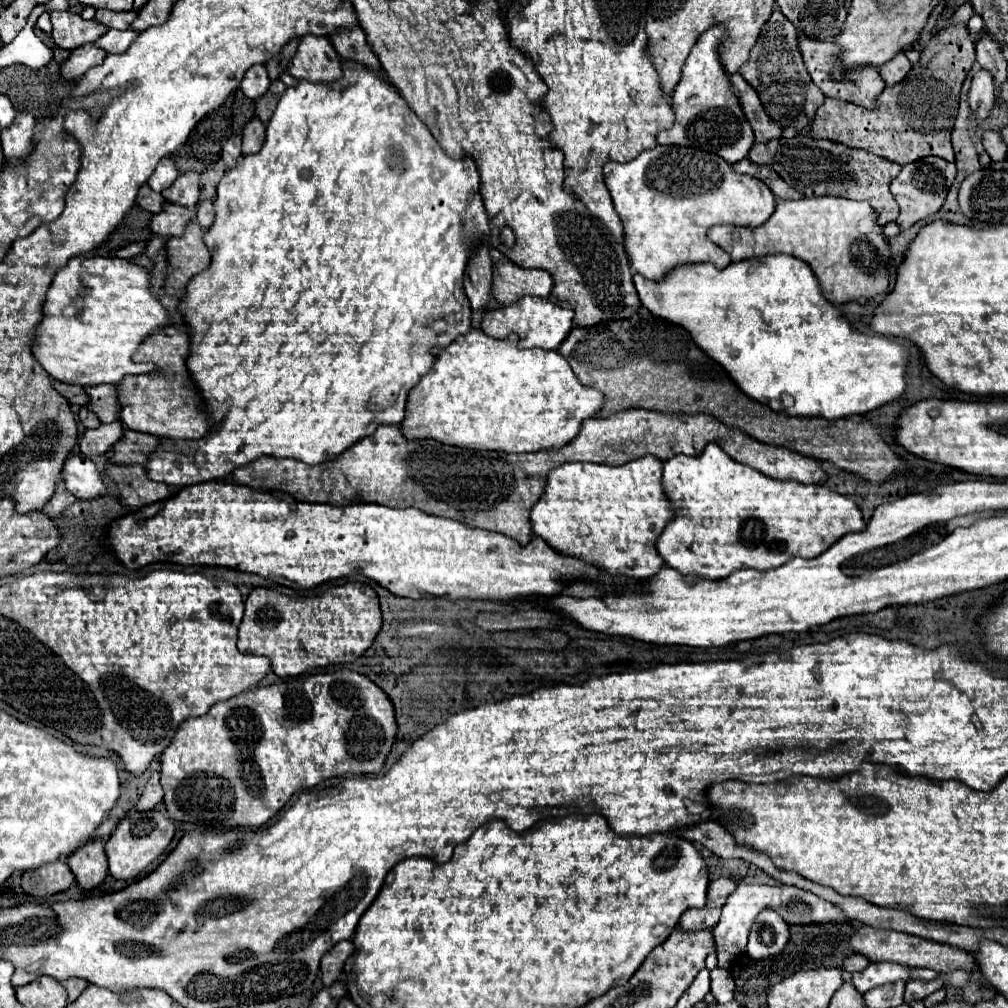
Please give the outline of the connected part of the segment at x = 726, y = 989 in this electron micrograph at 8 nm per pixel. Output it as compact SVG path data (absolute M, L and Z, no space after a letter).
M712 969L710 971L710 979L712 979L712 995L716 999L716 1003L728 1003L732 1001L732 993L734 993L734 981L730 977L730 973L726 969Z

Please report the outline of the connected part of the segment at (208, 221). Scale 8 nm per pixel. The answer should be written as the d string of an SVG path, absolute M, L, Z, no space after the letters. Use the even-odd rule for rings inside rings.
M202 201L202 203L198 203L196 221L198 221L204 229L208 229L208 227L214 223L214 205L212 205L212 201Z

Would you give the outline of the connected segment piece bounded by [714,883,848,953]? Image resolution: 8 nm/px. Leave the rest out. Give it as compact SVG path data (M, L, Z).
M738 885L736 891L728 897L726 905L722 907L722 917L718 921L718 925L714 927L714 941L718 951L730 951L730 953L742 953L748 941L748 933L750 927L754 923L754 919L764 911L764 909L774 909L776 913L780 913L780 917L788 923L788 925L818 925L818 923L844 923L848 921L848 917L844 915L844 911L830 903L824 901L822 897L804 891L800 887L794 885Z

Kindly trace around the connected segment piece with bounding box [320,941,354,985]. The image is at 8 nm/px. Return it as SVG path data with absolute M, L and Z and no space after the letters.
M340 941L340 943L336 943L336 947L332 947L332 951L328 951L328 955L324 955L322 967L320 967L324 985L332 985L340 977L342 967L352 953L354 953L354 943L352 941Z

